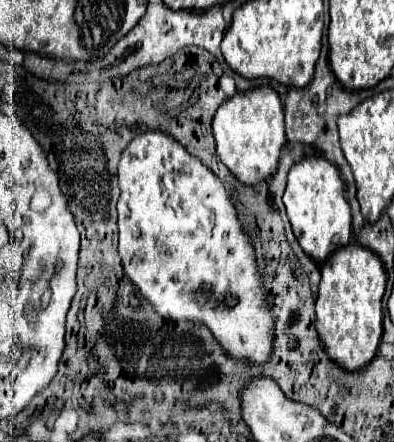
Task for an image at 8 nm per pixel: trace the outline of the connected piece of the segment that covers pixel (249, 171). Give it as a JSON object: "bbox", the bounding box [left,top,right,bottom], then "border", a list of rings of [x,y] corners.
{"bbox":[212,87,286,185],"border":[[[256,87],[246,93],[236,93],[226,99],[212,121],[212,133],[216,139],[216,153],[220,161],[232,171],[232,175],[244,185],[256,185],[268,179],[276,167],[286,143],[284,135],[284,107],[278,93],[268,87]]]}

